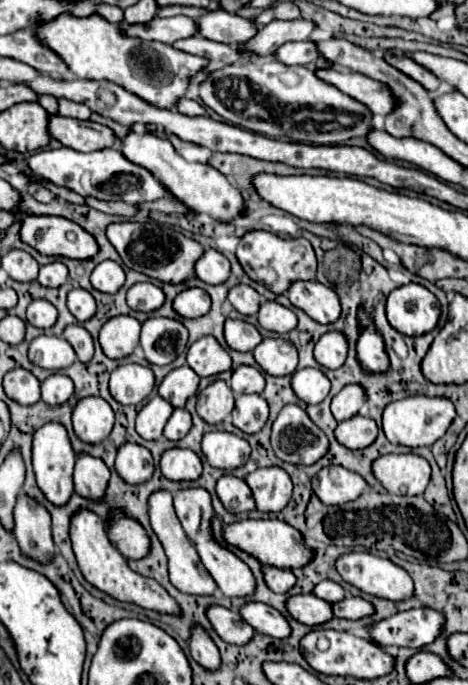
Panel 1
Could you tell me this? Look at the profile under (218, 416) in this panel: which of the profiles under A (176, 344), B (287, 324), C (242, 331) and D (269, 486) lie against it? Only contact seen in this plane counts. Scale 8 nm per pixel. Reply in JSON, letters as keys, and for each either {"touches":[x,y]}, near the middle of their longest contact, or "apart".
{"A":"apart","B":"apart","C":"apart","D":"apart"}

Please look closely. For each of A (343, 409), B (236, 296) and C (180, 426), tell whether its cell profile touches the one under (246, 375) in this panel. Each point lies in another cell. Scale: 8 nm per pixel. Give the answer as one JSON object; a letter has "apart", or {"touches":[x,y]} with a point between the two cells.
{"A":"apart","B":"apart","C":"apart"}

